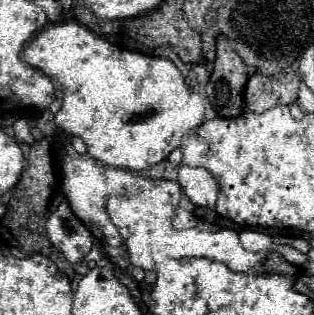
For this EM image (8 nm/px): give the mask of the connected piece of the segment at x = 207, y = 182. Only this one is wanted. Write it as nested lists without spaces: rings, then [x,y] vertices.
[[[183,163],[179,167],[177,183],[183,187],[185,195],[193,205],[215,209],[219,187],[209,171],[199,167],[189,167]]]

